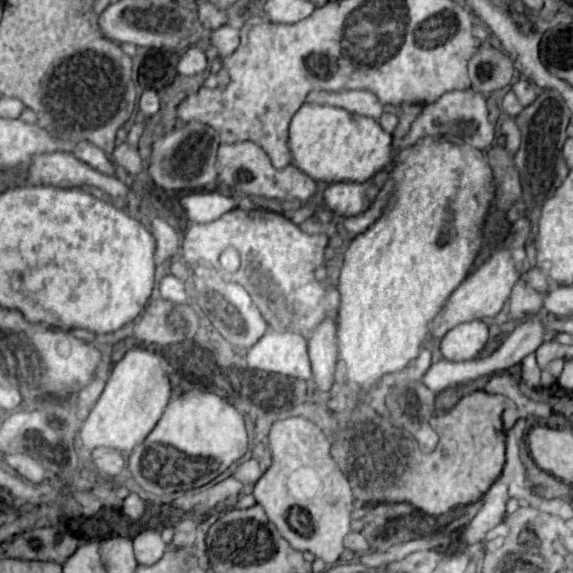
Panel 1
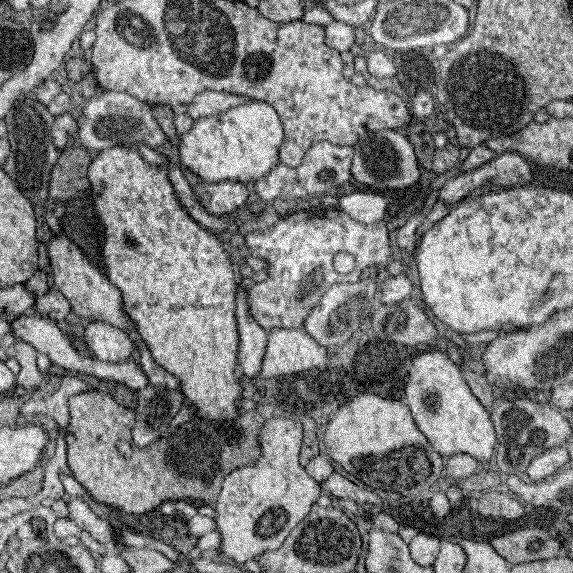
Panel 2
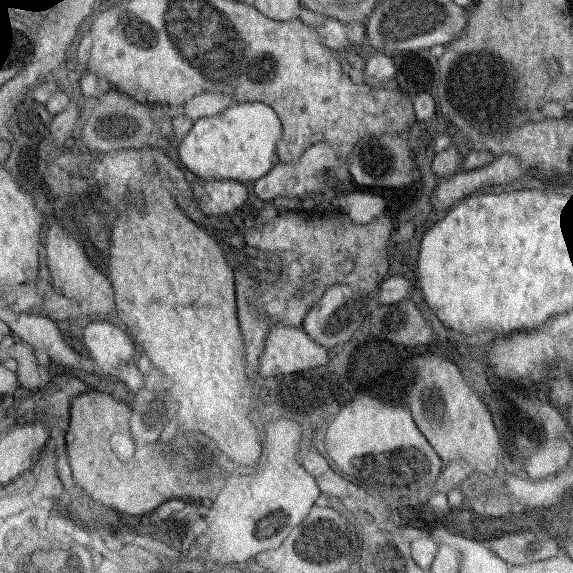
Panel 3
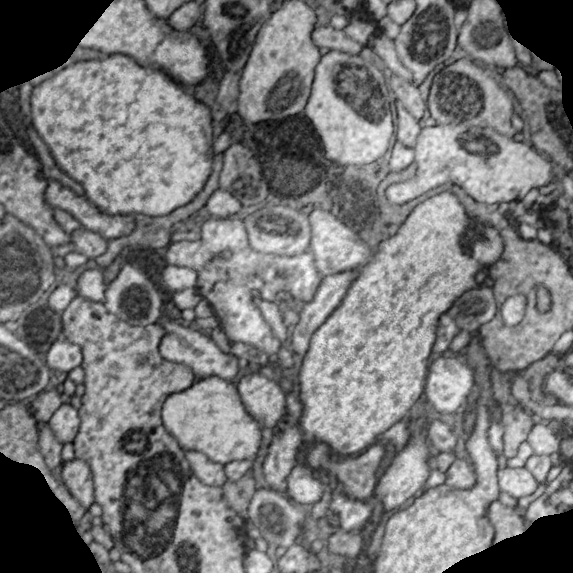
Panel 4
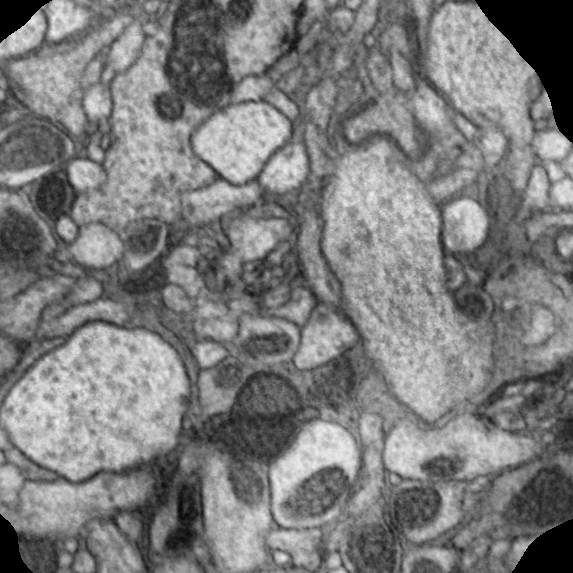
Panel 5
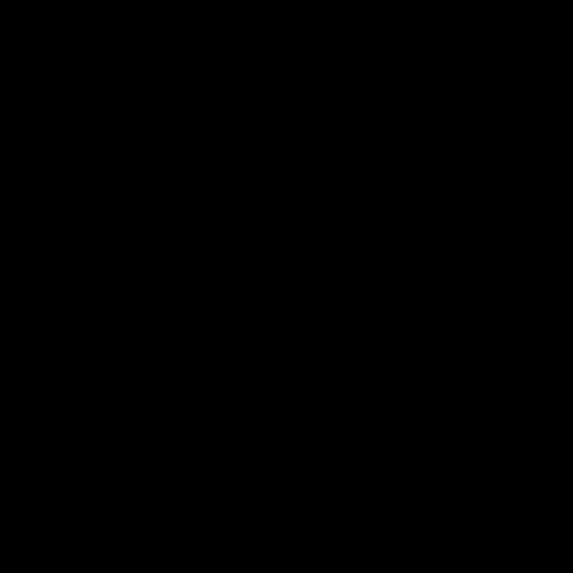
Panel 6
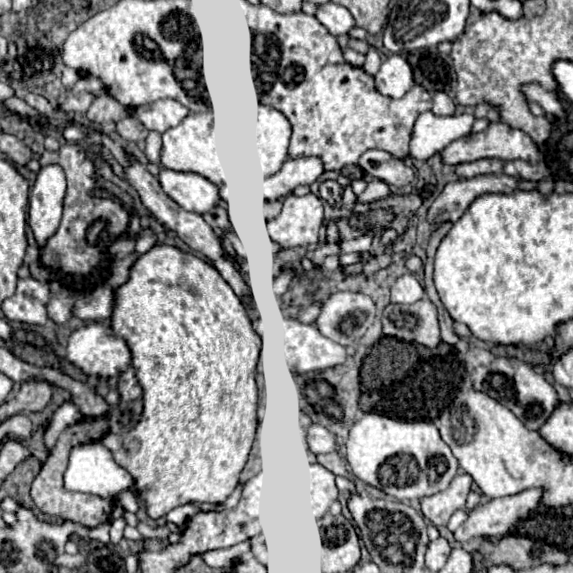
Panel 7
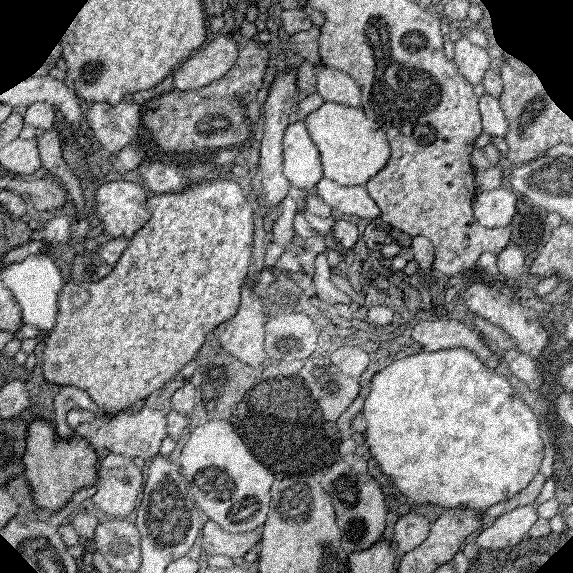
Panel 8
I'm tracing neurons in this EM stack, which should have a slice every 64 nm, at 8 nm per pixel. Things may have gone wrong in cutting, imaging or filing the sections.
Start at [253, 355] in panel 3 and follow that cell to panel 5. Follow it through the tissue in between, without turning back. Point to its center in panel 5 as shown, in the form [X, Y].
[320, 279]

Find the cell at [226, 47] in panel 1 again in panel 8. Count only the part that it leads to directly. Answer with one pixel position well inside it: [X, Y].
[493, 119]

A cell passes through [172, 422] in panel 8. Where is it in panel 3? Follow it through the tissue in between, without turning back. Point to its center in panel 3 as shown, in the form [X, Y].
[330, 484]

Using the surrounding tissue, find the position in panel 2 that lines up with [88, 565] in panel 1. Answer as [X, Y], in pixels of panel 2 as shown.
[484, 565]

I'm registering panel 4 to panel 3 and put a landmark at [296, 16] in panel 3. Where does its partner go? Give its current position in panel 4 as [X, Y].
[74, 454]

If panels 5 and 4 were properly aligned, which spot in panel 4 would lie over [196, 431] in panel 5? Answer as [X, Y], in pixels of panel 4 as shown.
[229, 126]

